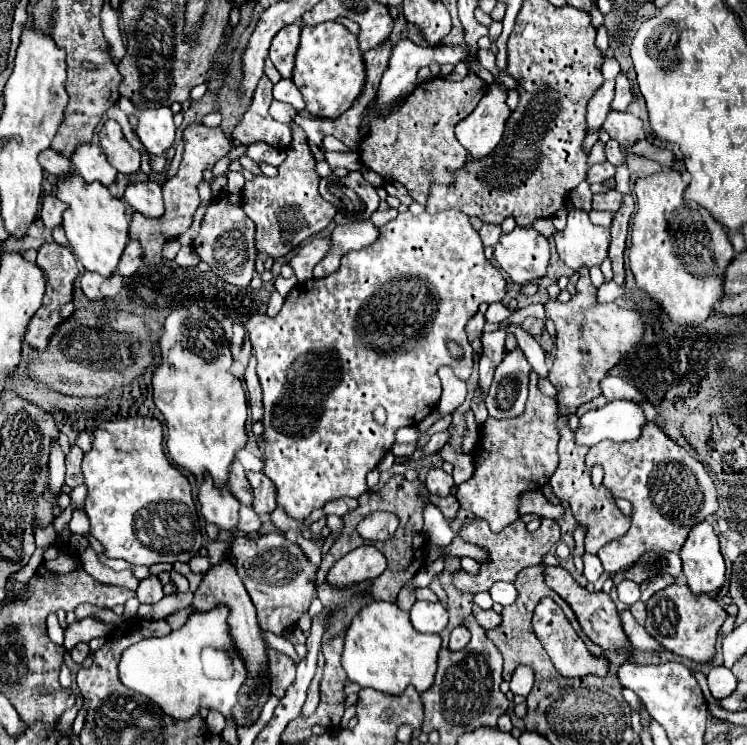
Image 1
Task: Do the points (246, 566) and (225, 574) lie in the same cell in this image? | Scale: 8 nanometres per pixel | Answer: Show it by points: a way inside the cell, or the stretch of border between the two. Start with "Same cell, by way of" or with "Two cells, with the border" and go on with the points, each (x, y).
Two cells, with the border (227, 558), (236, 568), (248, 595), (250, 595), (250, 599), (257, 611), (260, 629), (263, 632)

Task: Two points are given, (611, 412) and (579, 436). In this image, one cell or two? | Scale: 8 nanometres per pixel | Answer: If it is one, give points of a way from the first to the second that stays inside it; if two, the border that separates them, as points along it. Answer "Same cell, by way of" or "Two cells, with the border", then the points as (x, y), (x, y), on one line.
Same cell, by way of (596, 429)

